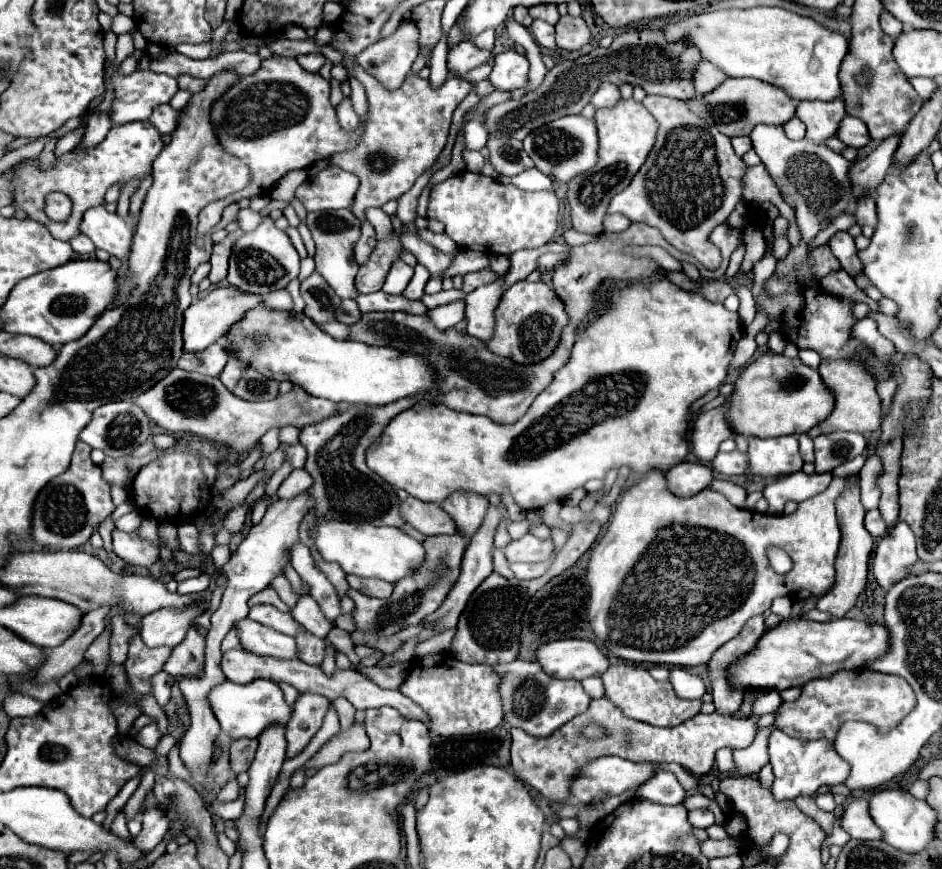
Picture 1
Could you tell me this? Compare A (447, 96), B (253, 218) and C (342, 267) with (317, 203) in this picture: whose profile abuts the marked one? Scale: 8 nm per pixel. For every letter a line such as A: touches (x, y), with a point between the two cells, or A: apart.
A: touches (351, 173)
B: apart
C: touches (328, 209)

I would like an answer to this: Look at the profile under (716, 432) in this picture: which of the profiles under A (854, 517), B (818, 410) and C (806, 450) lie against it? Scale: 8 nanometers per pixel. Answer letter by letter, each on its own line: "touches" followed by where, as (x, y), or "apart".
A: apart
B: touches (727, 420)
C: apart

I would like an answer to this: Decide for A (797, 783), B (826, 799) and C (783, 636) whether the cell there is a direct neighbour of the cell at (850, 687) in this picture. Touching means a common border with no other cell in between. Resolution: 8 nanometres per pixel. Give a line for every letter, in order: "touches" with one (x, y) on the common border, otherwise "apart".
A: touches (801, 738)
B: apart
C: touches (831, 674)

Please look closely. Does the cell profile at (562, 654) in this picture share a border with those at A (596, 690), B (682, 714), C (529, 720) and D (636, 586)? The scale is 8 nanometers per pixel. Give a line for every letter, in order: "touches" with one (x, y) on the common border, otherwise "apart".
A: touches (590, 677)
B: touches (607, 668)
C: touches (554, 676)
D: touches (602, 650)

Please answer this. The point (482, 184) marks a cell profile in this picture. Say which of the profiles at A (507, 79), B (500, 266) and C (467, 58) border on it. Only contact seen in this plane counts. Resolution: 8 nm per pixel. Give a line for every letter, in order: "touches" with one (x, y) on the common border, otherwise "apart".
A: apart
B: touches (500, 255)
C: apart

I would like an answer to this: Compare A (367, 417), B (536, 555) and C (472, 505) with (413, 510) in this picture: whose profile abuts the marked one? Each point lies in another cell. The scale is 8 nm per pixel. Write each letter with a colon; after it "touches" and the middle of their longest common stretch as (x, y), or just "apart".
A: touches (400, 513)
B: apart
C: touches (450, 516)

